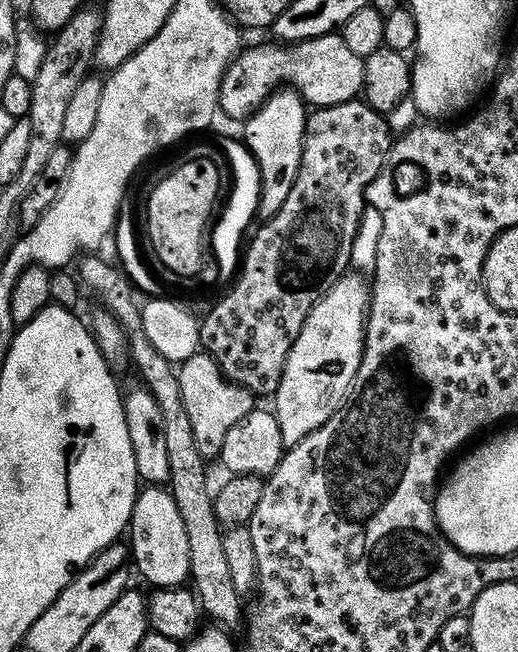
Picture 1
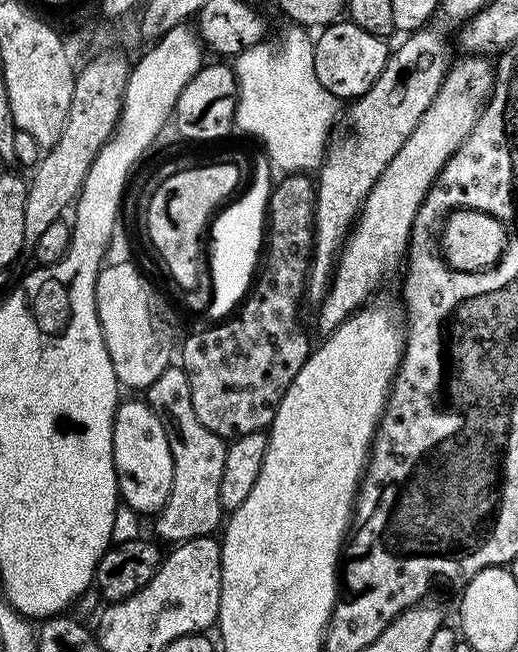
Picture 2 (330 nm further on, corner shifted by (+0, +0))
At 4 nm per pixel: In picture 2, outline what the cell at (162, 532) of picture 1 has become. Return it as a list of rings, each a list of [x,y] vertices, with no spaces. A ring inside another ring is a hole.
[[[124,398],[116,405],[112,431],[112,457],[119,499],[141,514],[159,512],[170,494],[174,466],[166,430],[147,399]]]

